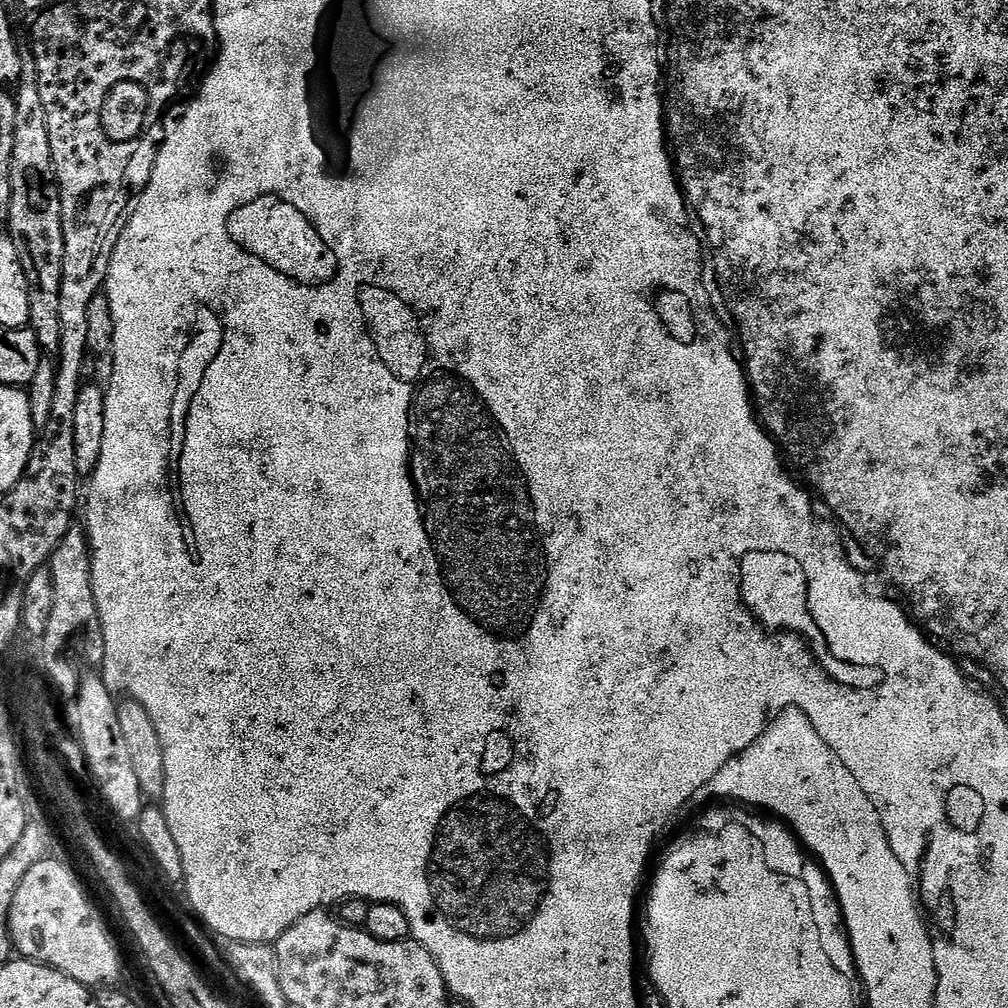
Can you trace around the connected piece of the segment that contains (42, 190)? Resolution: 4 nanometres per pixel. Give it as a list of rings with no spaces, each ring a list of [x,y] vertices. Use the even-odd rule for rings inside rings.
[[[28,50],[21,51],[20,57],[22,58],[22,74],[14,92],[18,106],[18,119],[14,130],[14,162],[10,166],[10,214],[6,232],[11,236],[18,250],[18,258],[26,274],[30,298],[29,327],[34,330],[41,351],[54,354],[59,351],[61,344],[61,314],[58,306],[62,302],[62,270],[66,258],[66,238],[62,230],[62,198],[60,197],[60,184],[56,180],[54,154],[50,154],[50,126],[46,118],[46,106],[42,106],[41,83],[36,75],[36,60]]]

